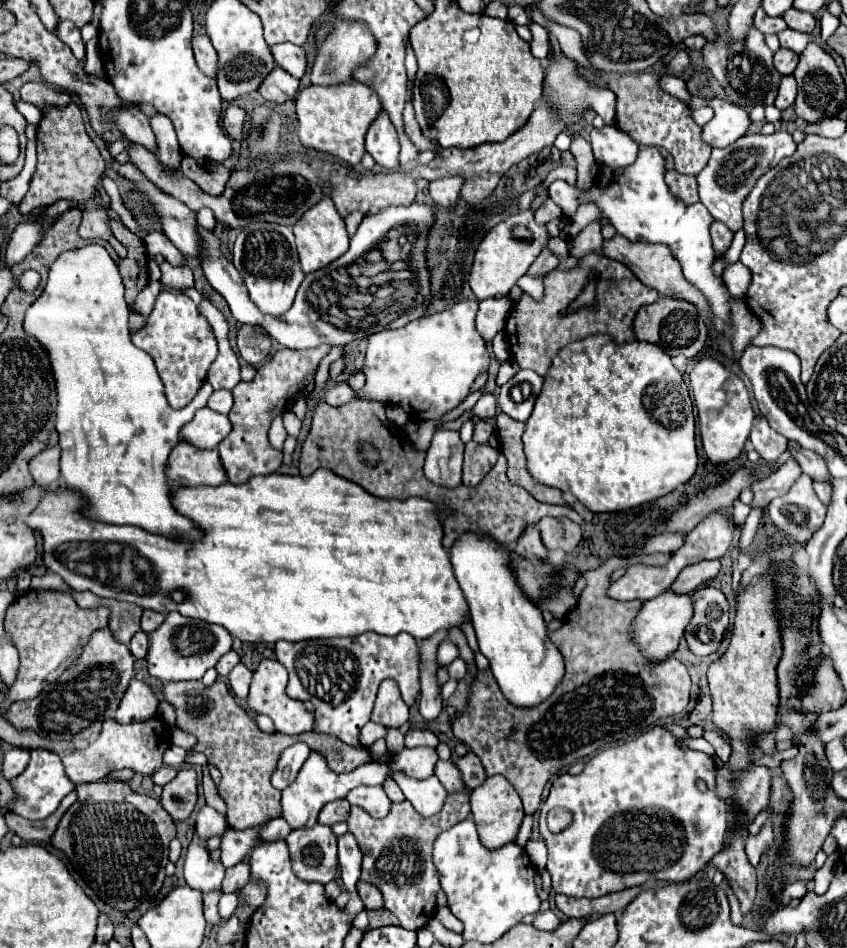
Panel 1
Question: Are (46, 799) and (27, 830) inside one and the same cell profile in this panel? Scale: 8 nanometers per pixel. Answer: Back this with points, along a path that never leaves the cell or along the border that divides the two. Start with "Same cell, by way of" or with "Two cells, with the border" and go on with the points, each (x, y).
Two cells, with the border (12, 812), (18, 813), (21, 817), (25, 817), (25, 819), (46, 819), (57, 810), (61, 801), (71, 791), (76, 790)

